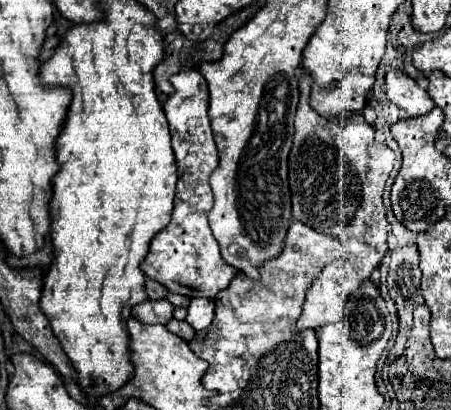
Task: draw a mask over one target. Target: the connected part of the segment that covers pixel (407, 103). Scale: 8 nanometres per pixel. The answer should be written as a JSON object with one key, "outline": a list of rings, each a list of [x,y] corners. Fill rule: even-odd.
{"outline":[[[391,70],[385,74],[387,98],[407,112],[407,116],[423,116],[435,108],[429,94],[405,72]]]}

